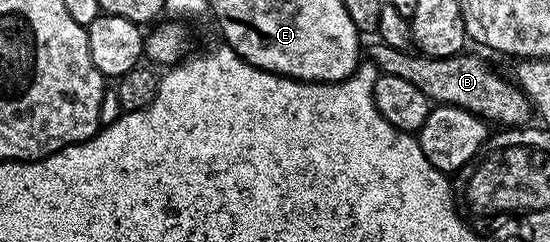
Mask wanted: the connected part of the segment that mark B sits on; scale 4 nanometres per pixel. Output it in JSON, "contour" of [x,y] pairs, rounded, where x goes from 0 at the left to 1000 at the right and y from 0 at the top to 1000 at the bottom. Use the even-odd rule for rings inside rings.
{"contour":[[[696,178],[682,182],[671,202],[667,190],[667,248],[682,269],[693,306],[724,310],[724,326],[753,343],[753,360],[760,360],[760,376],[767,376],[767,393],[775,393],[780,421],[845,450],[865,483],[880,488],[882,504],[896,521],[902,512],[902,525],[953,525],[962,512],[960,479],[969,479],[969,442],[936,331],[924,322],[922,335],[876,240],[856,236],[856,215],[845,211],[825,236],[773,236]]]}

